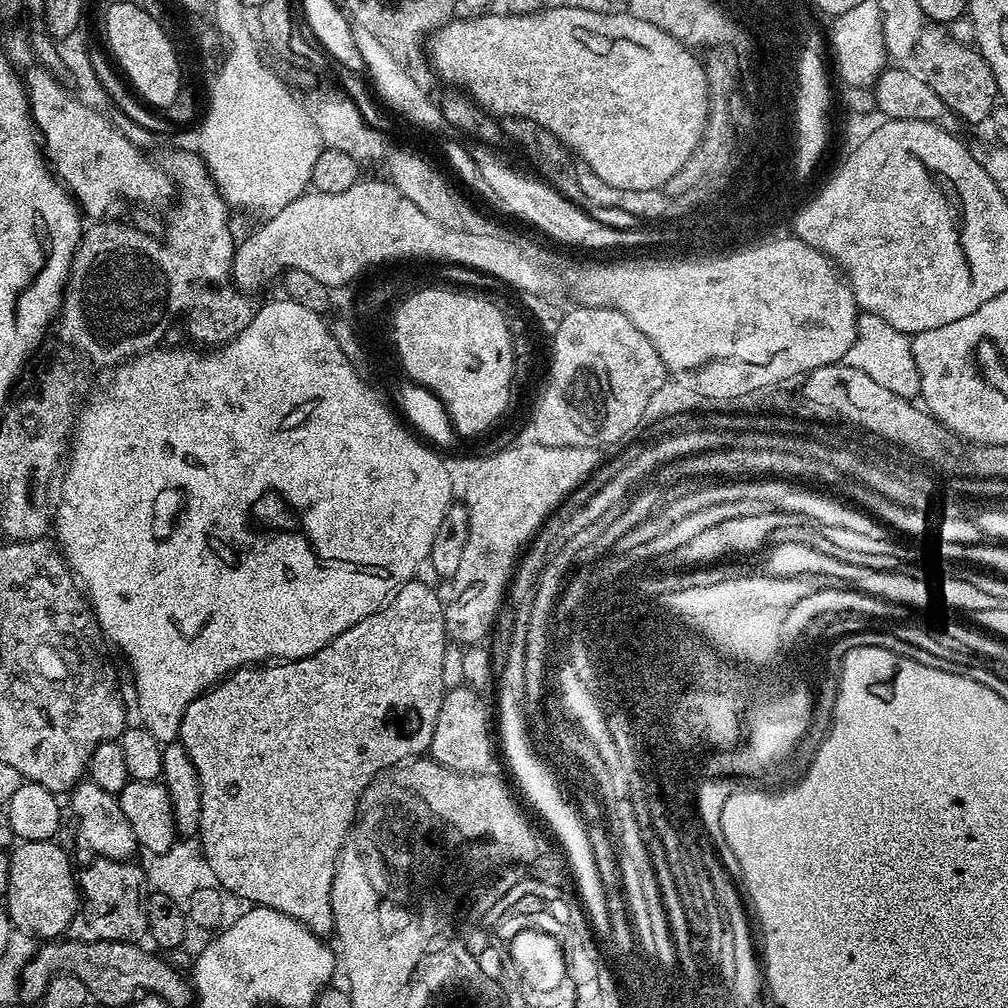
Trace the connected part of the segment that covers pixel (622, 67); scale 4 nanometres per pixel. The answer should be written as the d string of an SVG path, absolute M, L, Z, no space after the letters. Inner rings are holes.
M545 7L538 12L521 16L498 16L487 14L473 20L451 19L448 23L431 33L426 44L426 56L432 59L432 68L448 83L463 90L471 97L477 107L496 118L517 116L530 118L530 122L538 122L553 141L565 144L569 153L581 156L583 167L594 170L602 182L610 182L610 186L622 190L650 191L663 189L663 184L671 176L685 171L692 144L696 144L696 136L700 136L700 124L704 124L704 107L708 105L708 76L704 71L701 57L695 51L672 37L666 30L649 19L636 18L627 11L591 12L585 8Z

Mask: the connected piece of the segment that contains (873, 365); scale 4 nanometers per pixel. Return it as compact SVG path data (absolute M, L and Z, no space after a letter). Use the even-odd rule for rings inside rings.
M861 311L856 317L856 341L854 346L850 346L846 362L862 374L870 374L878 386L886 386L893 394L898 394L902 398L915 401L920 395L920 375L918 366L914 362L912 353L912 342L907 332L894 330L888 322L882 322L874 314Z

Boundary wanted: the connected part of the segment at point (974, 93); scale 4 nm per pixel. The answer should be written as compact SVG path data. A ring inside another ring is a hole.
M929 23L918 34L918 46L914 53L914 61L925 80L934 92L941 96L946 106L961 121L969 120L972 124L980 124L989 119L992 109L998 103L998 93L994 74L984 61L984 55L971 44L960 44L948 33L947 27Z

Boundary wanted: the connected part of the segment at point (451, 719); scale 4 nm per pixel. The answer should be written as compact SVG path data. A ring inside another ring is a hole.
M469 687L450 688L445 691L444 700L438 710L438 718L434 722L434 738L430 742L428 752L432 759L442 767L459 773L487 773L492 764L492 740L494 744L494 728L488 725L488 708L484 705L483 695Z

